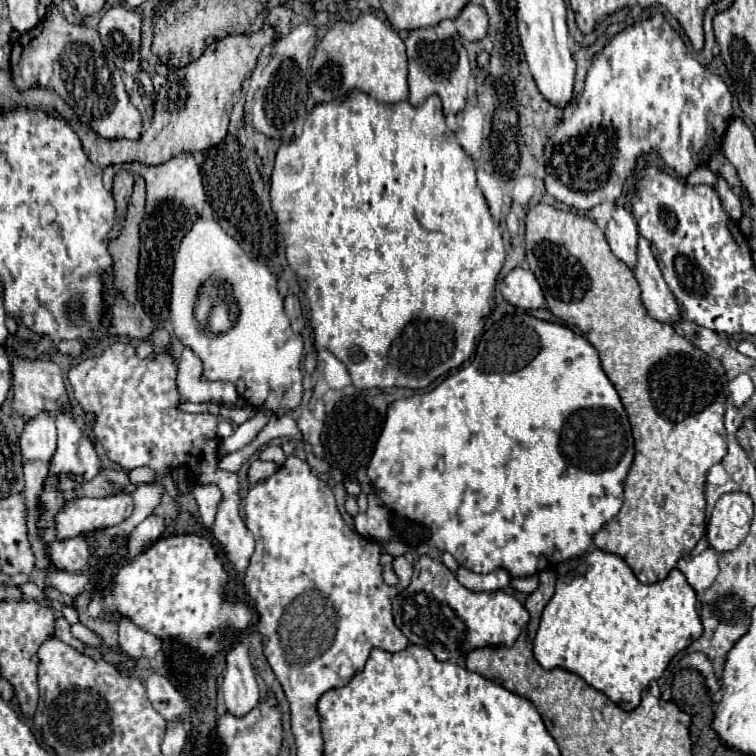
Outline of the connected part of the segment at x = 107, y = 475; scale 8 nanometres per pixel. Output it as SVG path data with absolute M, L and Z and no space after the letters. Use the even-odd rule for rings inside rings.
M102 469L102 473L88 483L88 493L84 493L84 497L108 497L108 495L124 493L128 485L130 479L126 471Z

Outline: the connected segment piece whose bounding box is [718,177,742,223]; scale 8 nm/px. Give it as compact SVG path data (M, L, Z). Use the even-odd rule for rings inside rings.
M718 177L718 195L720 195L724 211L730 215L730 219L734 223L738 223L742 217L742 203L740 203L738 195L726 185L726 181L722 177Z

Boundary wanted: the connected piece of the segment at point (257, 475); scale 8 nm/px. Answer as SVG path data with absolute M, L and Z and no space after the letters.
M254 461L250 465L250 471L248 471L248 479L250 483L258 483L258 481L264 481L268 477L272 477L276 473L278 465L276 463L268 463L268 461Z

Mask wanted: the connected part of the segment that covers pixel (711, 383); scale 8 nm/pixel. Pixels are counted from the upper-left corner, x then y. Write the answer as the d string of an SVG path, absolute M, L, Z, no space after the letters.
M546 203L532 207L526 215L526 261L534 277L540 281L552 315L568 325L576 325L598 349L602 369L616 387L632 427L636 453L624 481L624 505L618 515L594 536L593 542L599 549L620 555L638 581L662 581L674 569L678 559L696 547L706 529L706 473L726 455L724 403L730 395L726 373L718 359L694 347L678 335L672 325L662 325L648 317L634 273L614 257L602 229L588 217L564 213Z

